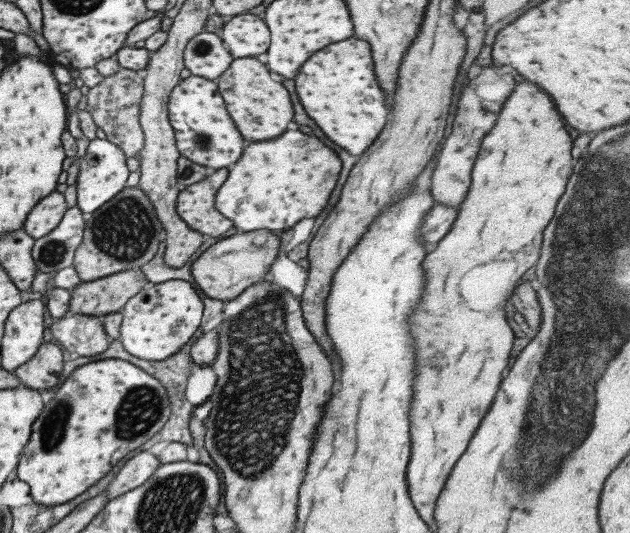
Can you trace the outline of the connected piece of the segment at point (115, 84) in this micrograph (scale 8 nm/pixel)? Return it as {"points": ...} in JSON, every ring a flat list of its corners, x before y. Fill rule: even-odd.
{"points":[[121,67,114,75,105,77,102,83,91,87,86,95,88,101,85,110,90,112,97,127,106,133,107,140,122,149,126,157,134,157,145,142,145,135,139,124,139,113,146,74,144,69,136,71]]}

